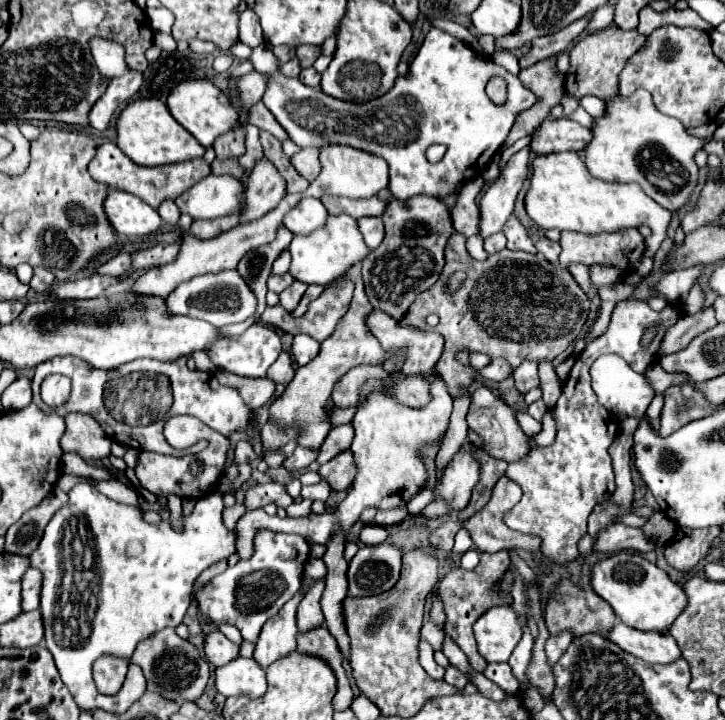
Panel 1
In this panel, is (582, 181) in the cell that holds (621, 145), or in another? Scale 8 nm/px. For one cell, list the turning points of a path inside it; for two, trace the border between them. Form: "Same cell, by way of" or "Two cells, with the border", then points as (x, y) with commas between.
Two cells, with the border (579, 153), (589, 173), (594, 178), (611, 183), (638, 183), (640, 188), (652, 200), (655, 200), (666, 210), (669, 210)

